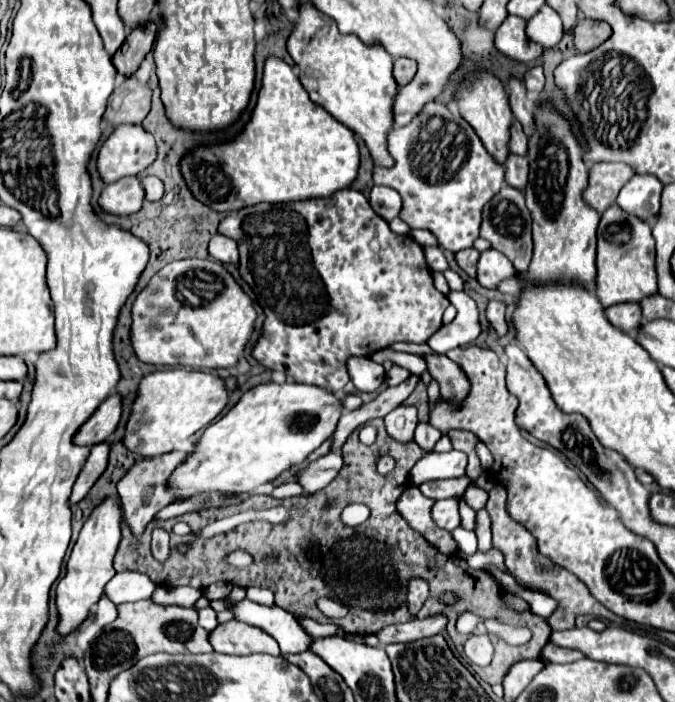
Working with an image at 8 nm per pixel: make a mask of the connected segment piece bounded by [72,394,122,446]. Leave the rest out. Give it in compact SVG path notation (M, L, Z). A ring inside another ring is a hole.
M116 394L108 396L100 404L100 408L96 408L94 414L78 428L72 442L80 444L80 446L94 446L94 444L104 442L116 430L120 412L122 412L120 396L116 396Z

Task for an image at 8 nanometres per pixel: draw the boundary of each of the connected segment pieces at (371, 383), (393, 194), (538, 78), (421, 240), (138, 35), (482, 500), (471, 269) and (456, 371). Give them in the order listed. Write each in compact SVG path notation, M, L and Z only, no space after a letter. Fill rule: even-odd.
M352 356L346 360L348 376L354 382L354 386L362 392L374 392L380 388L380 378L384 382L384 368L382 364L374 364L368 358Z
M374 186L370 192L370 206L378 216L382 216L386 222L398 216L402 208L400 194L388 186Z
M534 66L530 70L526 70L524 74L524 84L530 92L538 94L544 90L544 74L542 74L542 66Z
M410 230L410 238L414 238L420 246L438 246L436 238L424 230Z
M152 20L148 22L146 30L144 28L132 30L128 34L128 40L124 40L120 50L112 58L116 72L124 78L132 76L140 68L140 62L144 60L144 56L150 52L154 38L156 38L156 24Z
M470 484L470 488L464 492L462 496L474 510L480 510L486 506L486 500L488 500L488 492L482 490L482 488L476 488L474 484Z
M474 248L456 252L456 262L458 262L458 266L460 266L470 278L476 276L476 260L478 260L478 256L480 256L480 252L474 250Z
M424 354L422 358L426 362L430 376L438 380L440 394L446 400L456 400L456 402L464 400L464 396L468 394L468 378L464 376L464 372L460 372L460 368L452 364L452 360L440 354Z

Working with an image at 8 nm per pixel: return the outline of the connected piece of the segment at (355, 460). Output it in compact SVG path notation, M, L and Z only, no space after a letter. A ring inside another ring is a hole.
M374 420L374 428L378 430L378 438L372 446L364 446L360 440L358 440L358 430L354 430L350 434L350 438L344 442L342 446L342 458L344 458L344 468L340 470L340 474L332 480L332 484L326 488L326 490L320 490L312 496L296 496L296 498L288 498L288 500L274 500L270 496L260 496L260 494L254 494L250 496L248 500L236 504L236 506L226 506L226 508L210 508L210 510L200 510L200 512L190 512L190 514L184 514L180 518L174 518L174 520L152 520L146 528L146 532L142 534L140 540L132 540L132 532L128 532L128 526L122 522L122 540L120 540L120 546L116 550L116 556L114 556L114 570L116 572L124 572L124 570L136 570L136 572L142 572L146 574L148 578L152 578L156 584L168 584L168 586L186 586L190 584L196 576L200 576L200 570L204 566L204 588L210 586L212 582L230 582L230 584L238 584L238 586L262 586L262 588L270 588L274 592L274 600L276 600L276 606L284 608L286 612L294 614L294 616L302 616L302 618L312 618L316 622L328 622L328 618L324 618L324 614L320 614L318 606L316 606L316 600L326 596L326 598L332 598L340 604L344 604L348 608L348 614L340 620L332 620L334 624L338 624L346 634L360 634L360 636L366 636L366 634L376 634L378 630L382 630L384 626L388 624L396 624L396 622L408 622L412 620L410 612L408 612L408 606L406 606L406 592L408 592L408 582L412 578L424 578L430 586L430 596L428 600L424 602L424 606L420 608L418 616L416 618L428 618L428 616L434 616L434 614L444 614L446 618L456 618L460 612L464 610L472 610L474 614L478 614L482 620L486 618L498 618L500 622L504 624L512 624L512 626L526 626L532 630L532 638L530 642L522 644L522 646L510 646L506 644L500 636L496 634L490 634L486 628L484 628L484 622L480 624L480 630L476 630L476 634L486 634L490 636L492 644L494 644L494 658L492 658L492 664L486 666L486 668L480 668L480 666L474 666L474 672L490 686L494 684L502 684L504 676L508 674L510 666L520 662L520 660L538 660L540 658L540 652L542 648L546 646L546 642L550 640L550 626L546 622L546 618L534 614L532 610L524 610L524 612L518 612L510 606L506 606L504 602L504 592L502 588L498 586L498 582L494 580L492 586L478 586L478 578L474 574L478 572L472 572L470 566L466 564L466 560L458 558L456 554L454 556L448 556L442 554L434 544L430 544L422 534L414 532L408 522L398 514L396 510L396 500L400 498L400 494L404 492L404 486L408 484L408 472L410 468L426 454L426 450L422 450L416 442L396 442L388 436L386 428L384 428L384 422L382 420ZM380 456L392 456L396 460L396 466L392 472L388 474L378 474L376 472L376 462ZM336 496L336 504L332 508L324 508L324 500L330 500ZM354 502L360 502L360 504L366 504L370 508L370 516L364 524L360 526L346 526L342 520L340 520L340 512L344 506L348 504L354 504ZM270 506L288 506L290 510L290 516L286 522L282 524L270 524L270 522L248 522L248 524L242 524L238 528L234 528L232 532L228 534L220 534L220 536L214 536L214 538L196 538L196 532L200 532L210 520L216 520L216 518L222 518L226 514L232 514L232 512L242 512L242 510L250 510L250 508L270 508ZM182 520L186 522L190 528L192 528L192 534L188 536L176 536L172 534L172 526ZM154 528L164 528L166 532L170 532L170 548L172 548L172 554L170 554L170 560L160 564L152 558L152 552L150 552L150 534ZM178 544L186 544L188 550L184 554L178 552ZM232 550L246 550L254 556L254 564L248 566L246 570L236 570L234 566L228 566L226 562L226 556L228 552ZM264 556L274 556L276 558L276 564L264 564ZM444 592L454 592L458 596L458 602L452 604L452 606L446 606L446 604L440 604L438 602L438 596L444 594Z

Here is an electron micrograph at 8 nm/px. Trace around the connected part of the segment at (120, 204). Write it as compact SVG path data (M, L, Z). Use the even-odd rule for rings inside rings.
M124 178L118 180L114 184L108 184L100 198L98 204L106 214L114 214L114 216L130 216L136 214L142 208L144 202L144 188L140 184L140 178Z

